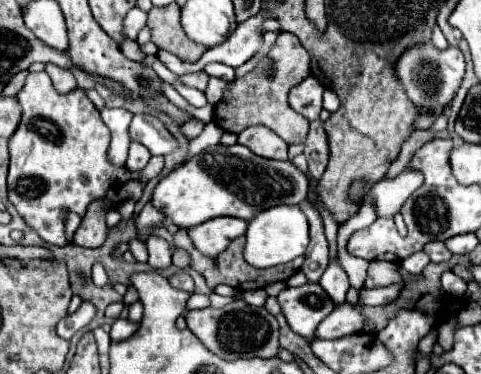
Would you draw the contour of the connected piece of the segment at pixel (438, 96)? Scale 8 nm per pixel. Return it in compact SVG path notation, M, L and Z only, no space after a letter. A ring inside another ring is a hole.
M431 42L413 44L395 60L395 76L403 84L407 98L419 108L419 112L441 114L455 98L463 74L465 74L465 58L457 46L447 46L445 50L435 48Z

